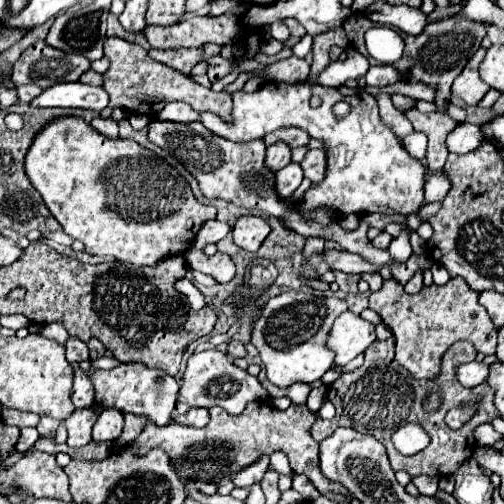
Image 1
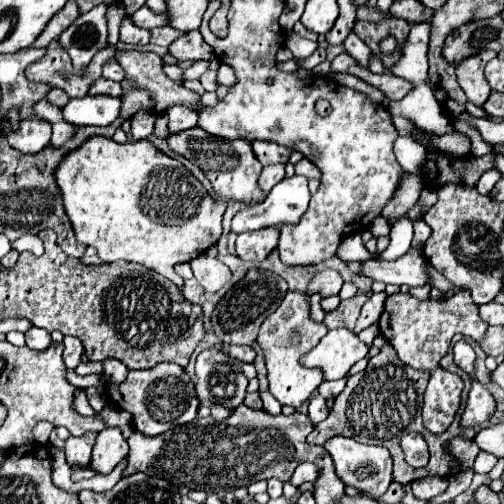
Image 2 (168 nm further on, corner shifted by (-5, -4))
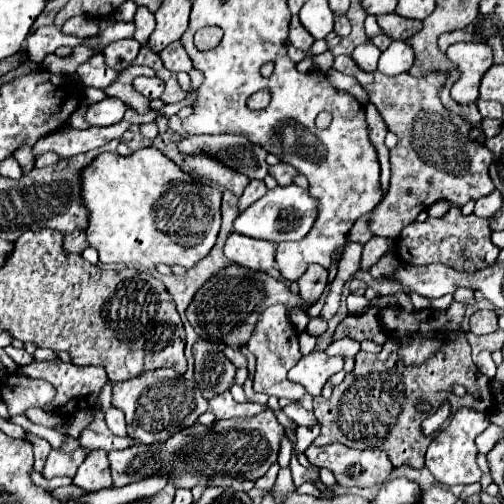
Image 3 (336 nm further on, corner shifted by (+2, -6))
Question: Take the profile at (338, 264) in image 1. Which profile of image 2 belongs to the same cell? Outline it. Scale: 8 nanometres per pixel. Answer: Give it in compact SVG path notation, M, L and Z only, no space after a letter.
M408 250L400 260L384 262L384 260L364 260L360 264L360 276L370 280L380 280L384 284L408 284L408 286L422 286L428 282L426 274L426 258L422 250Z

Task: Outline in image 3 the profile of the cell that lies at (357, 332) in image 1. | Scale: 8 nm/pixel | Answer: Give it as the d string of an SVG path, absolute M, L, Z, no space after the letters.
M311 352L309 356L303 356L297 366L293 366L287 374L287 378L295 384L301 384L311 396L319 396L323 384L343 370L343 358L333 356L327 358L325 352Z

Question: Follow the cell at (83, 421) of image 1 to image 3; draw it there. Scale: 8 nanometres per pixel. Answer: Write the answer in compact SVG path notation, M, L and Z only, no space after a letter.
M77 448L73 454L67 454L67 452L57 452L57 450L51 450L45 466L43 466L43 476L45 478L55 478L55 476L69 476L73 478L77 468L81 466L81 462L85 460L85 450L83 448Z

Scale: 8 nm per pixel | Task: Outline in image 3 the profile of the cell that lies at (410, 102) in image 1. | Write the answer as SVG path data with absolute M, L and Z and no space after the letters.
M391 42L391 46L381 52L381 60L377 70L389 76L403 74L409 70L409 64L413 64L413 50L409 50L407 42Z

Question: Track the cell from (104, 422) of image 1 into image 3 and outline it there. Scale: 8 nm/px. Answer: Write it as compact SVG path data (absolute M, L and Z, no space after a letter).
M103 450L91 452L85 462L79 466L73 484L85 492L97 492L103 488L111 488L113 480L109 474L109 460Z

